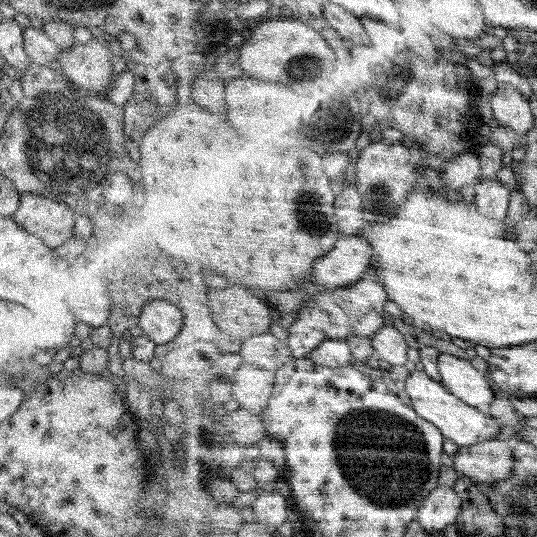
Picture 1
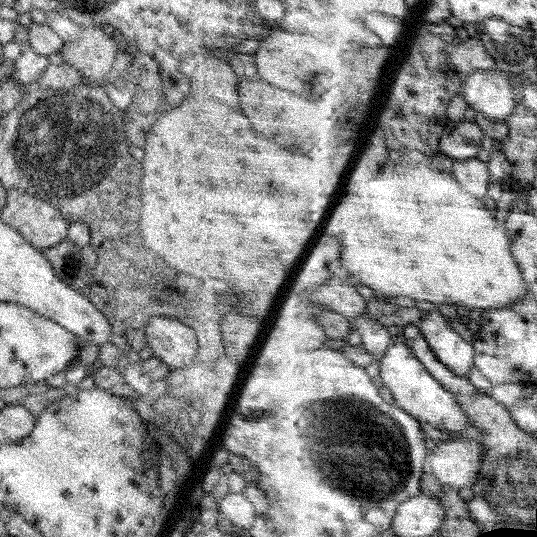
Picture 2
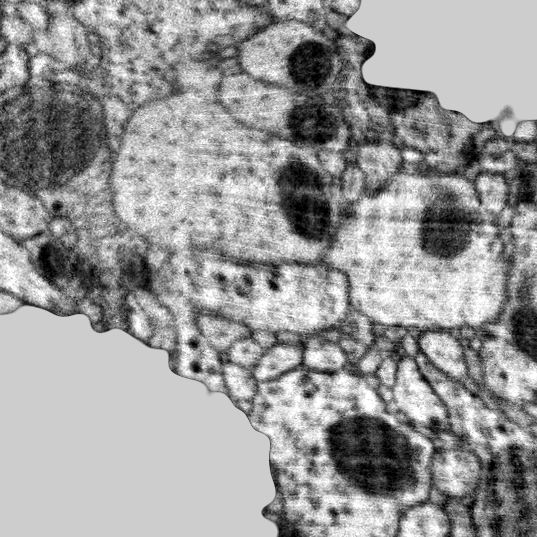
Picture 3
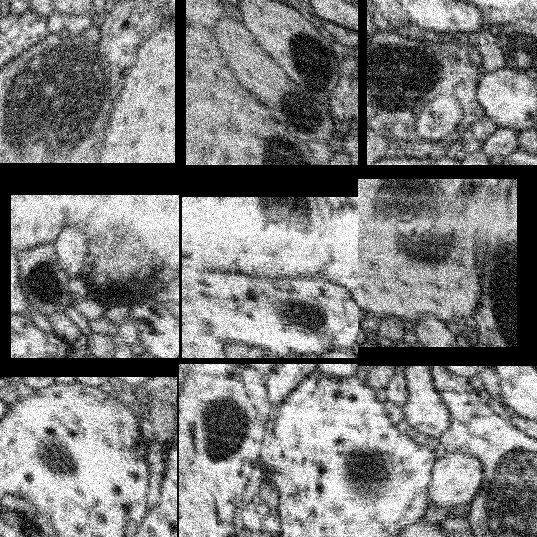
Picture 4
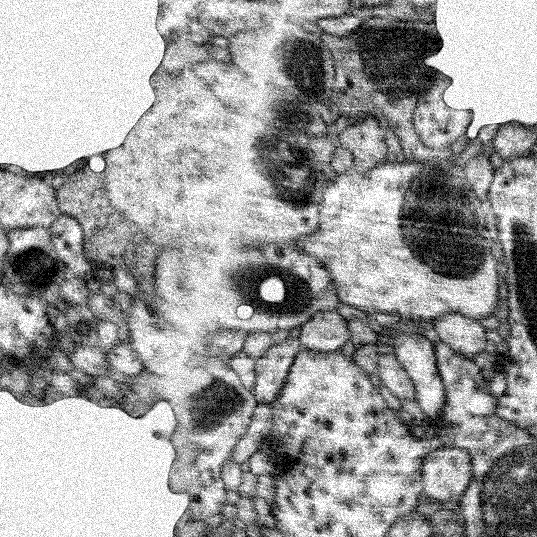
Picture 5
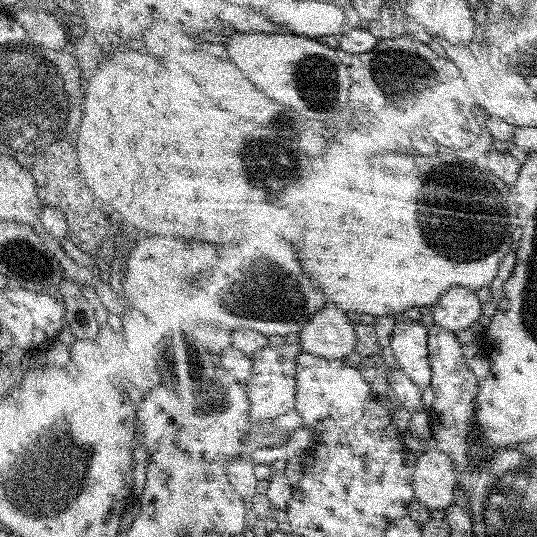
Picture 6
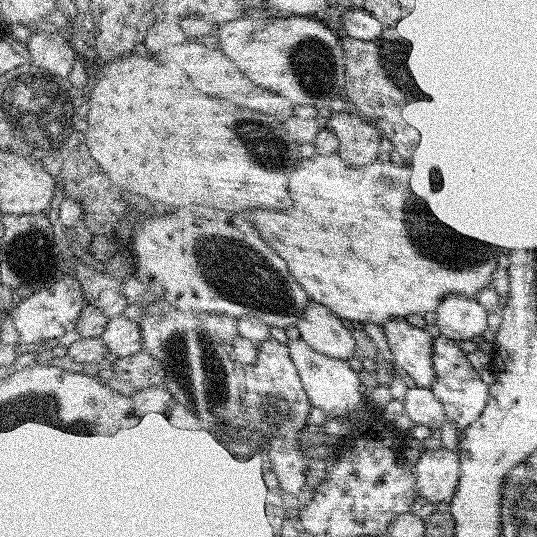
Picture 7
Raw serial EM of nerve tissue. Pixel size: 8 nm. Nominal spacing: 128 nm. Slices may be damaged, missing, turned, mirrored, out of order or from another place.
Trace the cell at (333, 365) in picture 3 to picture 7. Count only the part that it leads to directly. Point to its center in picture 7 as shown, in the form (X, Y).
(323, 329)

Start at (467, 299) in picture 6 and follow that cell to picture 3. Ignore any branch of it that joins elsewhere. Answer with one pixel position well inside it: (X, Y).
(443, 348)

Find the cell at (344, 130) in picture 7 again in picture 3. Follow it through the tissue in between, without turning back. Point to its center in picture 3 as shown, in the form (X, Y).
(382, 163)

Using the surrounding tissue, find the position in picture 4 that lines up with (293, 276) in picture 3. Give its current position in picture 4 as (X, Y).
(312, 293)

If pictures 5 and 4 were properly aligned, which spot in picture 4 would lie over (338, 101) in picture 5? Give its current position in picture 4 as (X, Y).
(341, 105)

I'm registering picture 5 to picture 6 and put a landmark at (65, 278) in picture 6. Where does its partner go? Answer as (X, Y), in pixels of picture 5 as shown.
(66, 283)

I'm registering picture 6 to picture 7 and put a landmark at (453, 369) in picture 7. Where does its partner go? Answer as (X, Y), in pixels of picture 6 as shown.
(442, 358)

